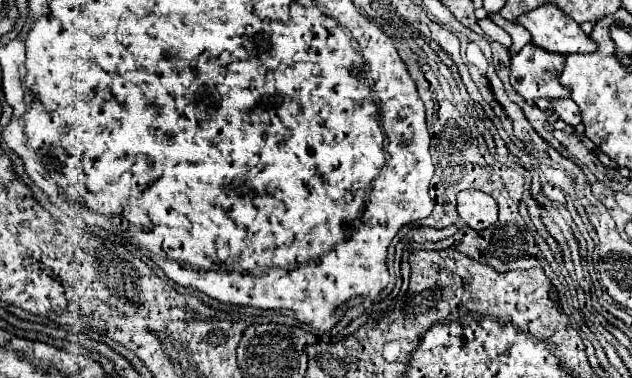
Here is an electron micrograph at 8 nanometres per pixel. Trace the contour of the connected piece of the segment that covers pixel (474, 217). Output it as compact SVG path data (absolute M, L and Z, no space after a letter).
M466 189L458 195L458 215L472 229L488 229L498 221L498 203L482 191Z

